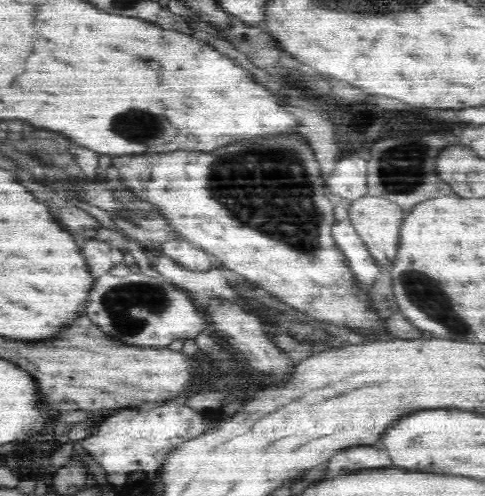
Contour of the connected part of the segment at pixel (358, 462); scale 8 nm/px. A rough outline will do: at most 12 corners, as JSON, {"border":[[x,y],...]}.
{"border":[[376,445],[340,450],[330,474],[392,466],[386,450]]}

